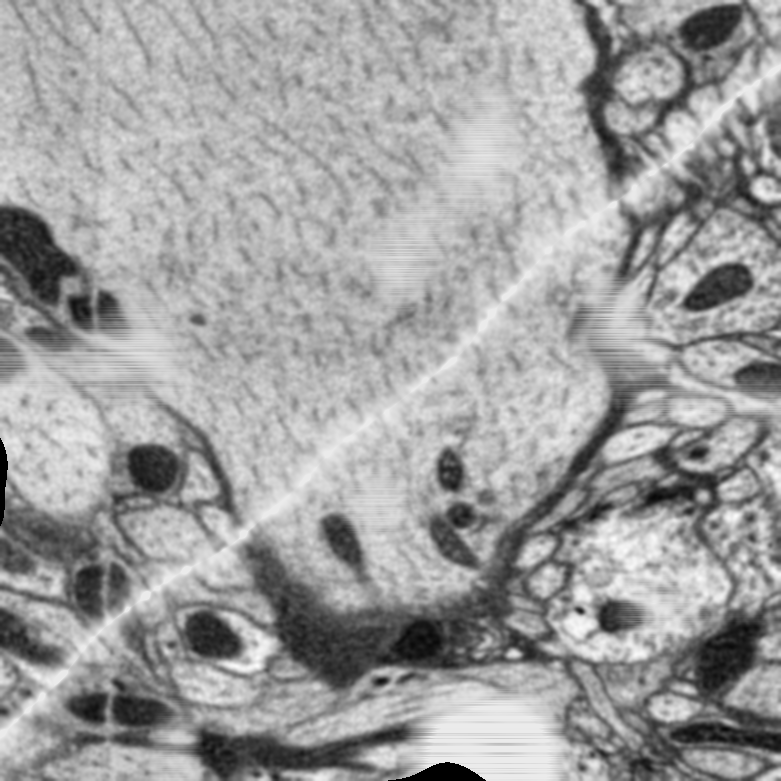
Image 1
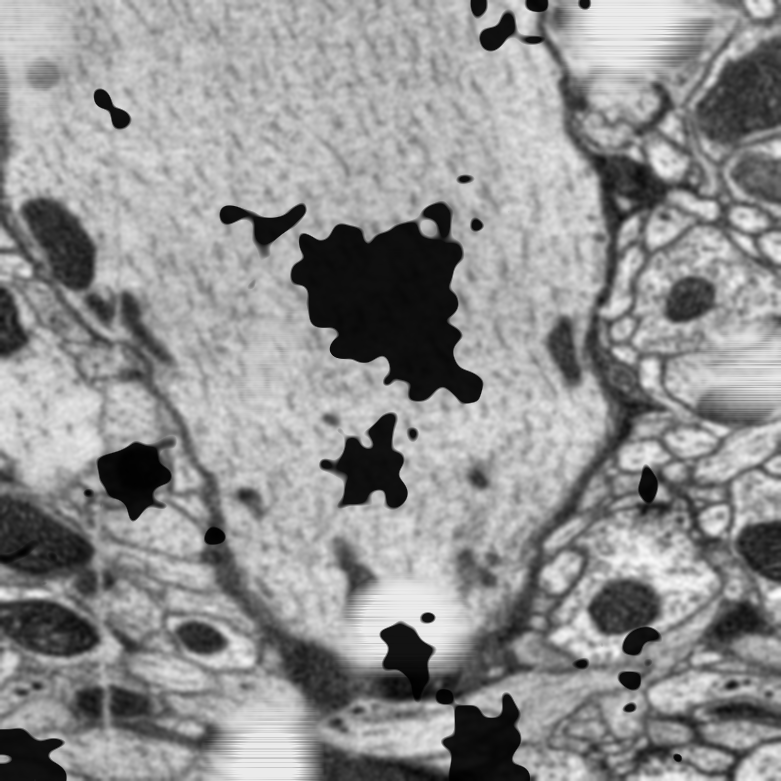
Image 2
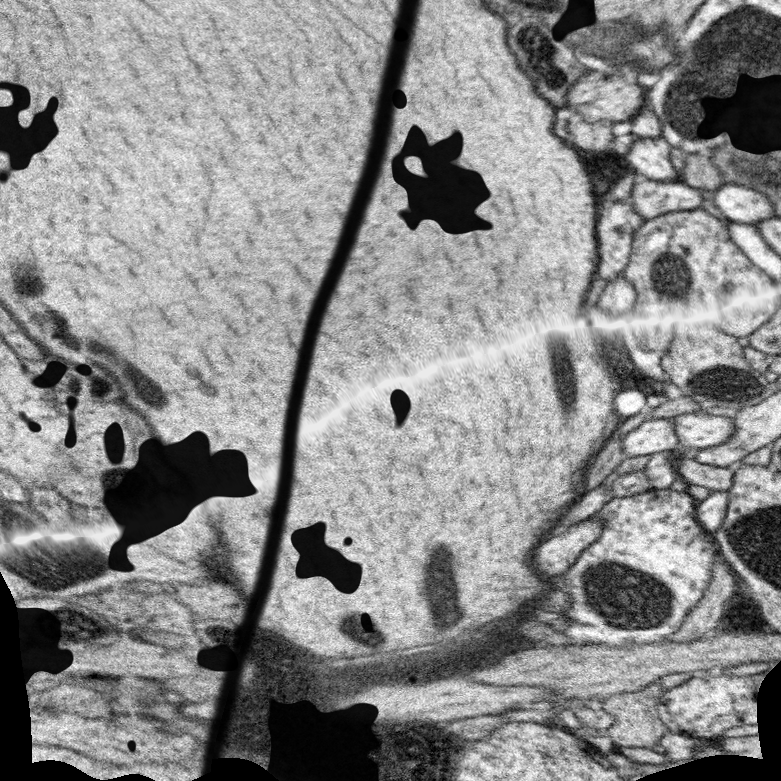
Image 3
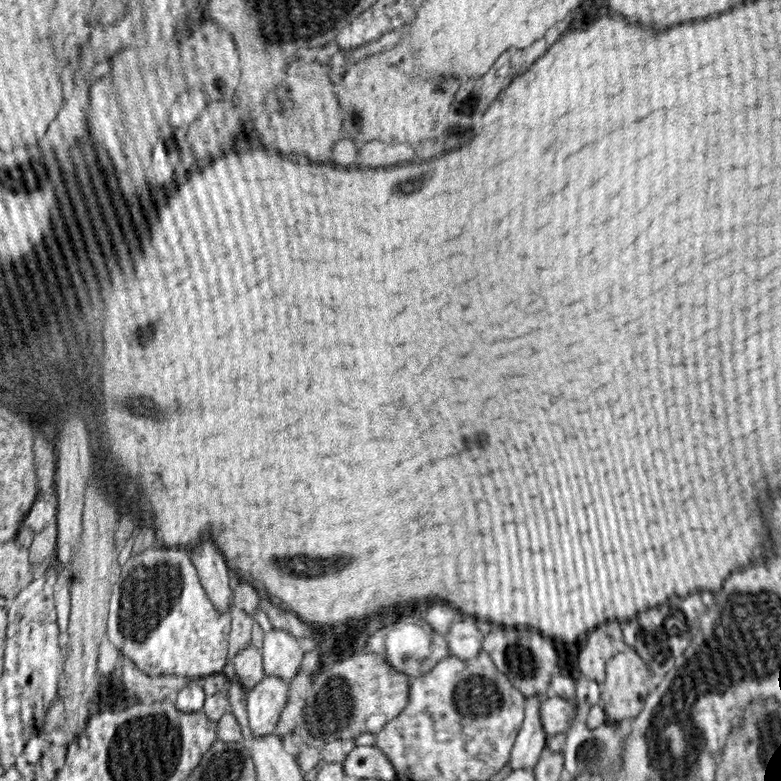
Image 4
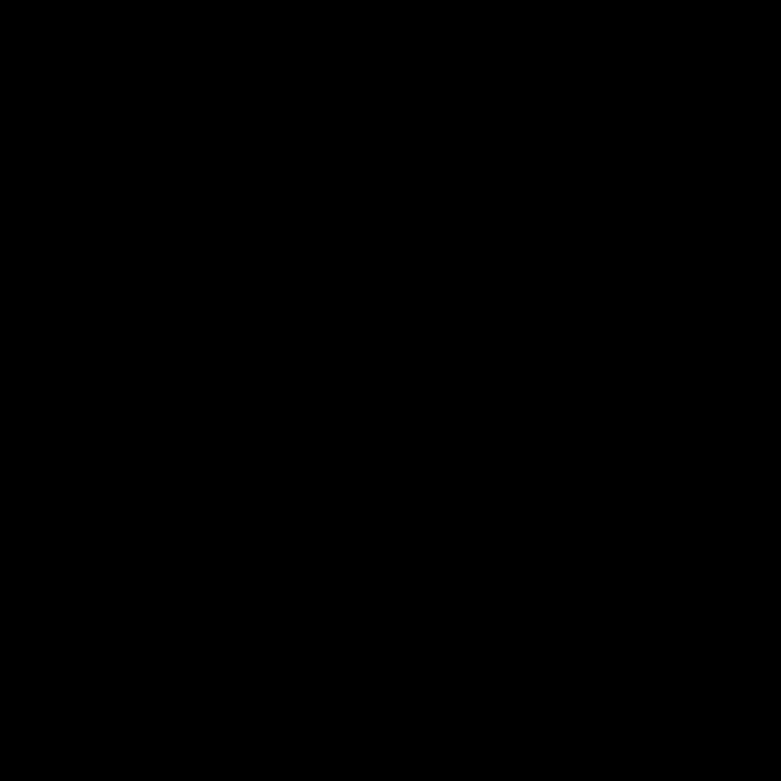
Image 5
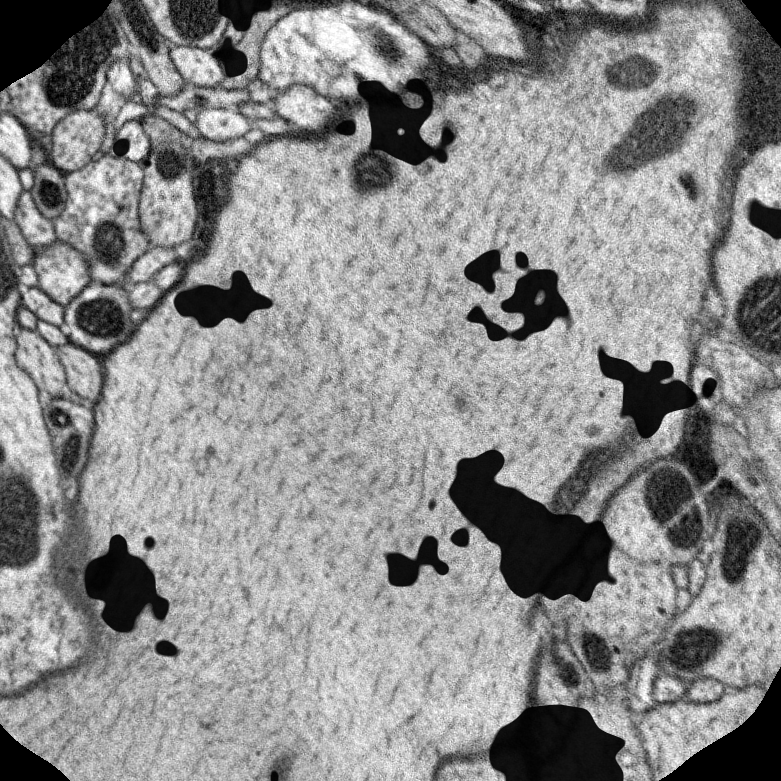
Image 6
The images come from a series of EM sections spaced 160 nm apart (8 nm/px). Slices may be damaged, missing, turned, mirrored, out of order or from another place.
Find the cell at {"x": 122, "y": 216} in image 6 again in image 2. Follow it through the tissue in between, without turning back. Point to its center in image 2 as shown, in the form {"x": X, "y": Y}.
{"x": 754, "y": 301}

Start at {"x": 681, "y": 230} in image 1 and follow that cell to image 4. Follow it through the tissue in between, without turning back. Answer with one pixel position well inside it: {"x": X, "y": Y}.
{"x": 530, "y": 742}

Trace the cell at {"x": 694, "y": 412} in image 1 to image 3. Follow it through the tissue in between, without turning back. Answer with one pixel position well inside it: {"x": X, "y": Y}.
{"x": 702, "y": 430}

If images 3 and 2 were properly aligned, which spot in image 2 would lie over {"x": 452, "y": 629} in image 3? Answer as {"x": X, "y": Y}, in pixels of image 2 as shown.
{"x": 469, "y": 649}

